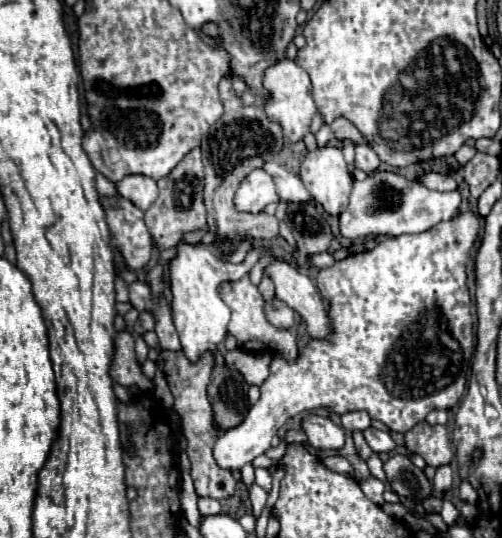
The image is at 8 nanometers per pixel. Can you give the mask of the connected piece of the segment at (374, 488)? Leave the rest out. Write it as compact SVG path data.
M369 477L367 481L361 481L361 489L363 489L363 493L365 493L373 503L377 503L377 505L383 505L383 503L385 503L385 499L383 499L385 485L383 485L379 479Z

